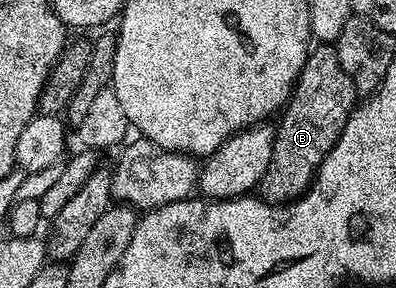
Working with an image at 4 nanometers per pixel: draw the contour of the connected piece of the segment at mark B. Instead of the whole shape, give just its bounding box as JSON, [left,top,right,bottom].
[260,43,359,204]

